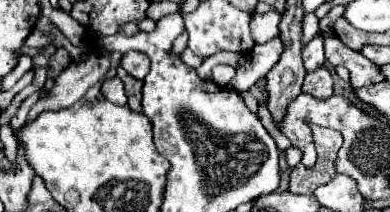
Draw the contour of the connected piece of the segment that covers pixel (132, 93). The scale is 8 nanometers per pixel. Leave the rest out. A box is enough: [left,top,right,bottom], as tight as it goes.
[117,66,143,112]

